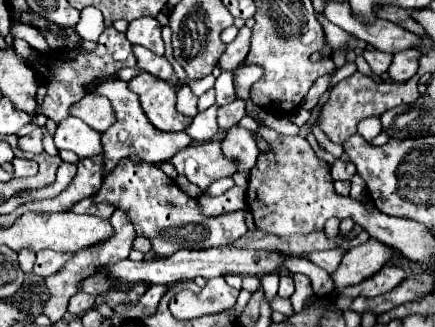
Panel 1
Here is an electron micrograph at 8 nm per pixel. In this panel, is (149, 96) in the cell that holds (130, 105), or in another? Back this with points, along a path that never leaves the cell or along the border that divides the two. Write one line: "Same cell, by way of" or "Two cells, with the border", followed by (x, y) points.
Two cells, with the border (128, 82), (130, 90), (133, 90), (138, 95), (142, 110), (144, 110), (148, 120), (152, 122), (153, 127), (169, 133), (186, 130)

